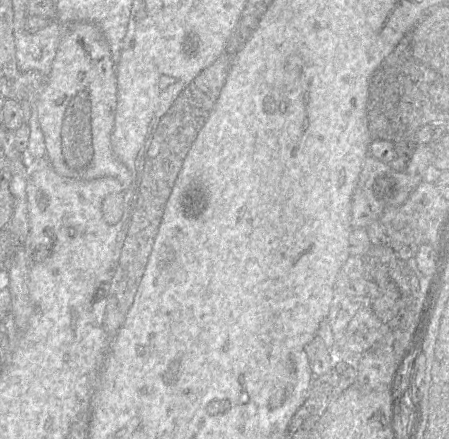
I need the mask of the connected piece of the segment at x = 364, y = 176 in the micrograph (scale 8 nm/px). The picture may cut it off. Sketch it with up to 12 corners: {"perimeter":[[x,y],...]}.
{"perimeter":[[432,150],[403,171],[368,155],[351,200],[352,228],[403,204],[423,181]]}

